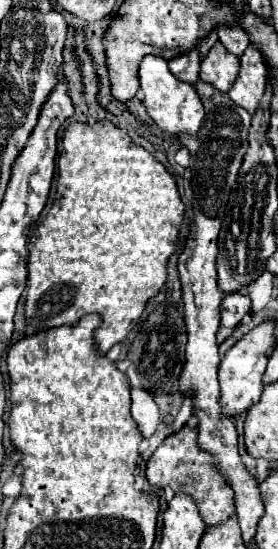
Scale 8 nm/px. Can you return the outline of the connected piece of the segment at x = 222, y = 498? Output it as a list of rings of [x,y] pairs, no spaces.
[[[181,428],[179,432],[167,436],[163,444],[155,450],[151,460],[147,462],[145,476],[151,486],[157,488],[171,488],[175,494],[187,494],[195,500],[199,514],[205,522],[207,528],[221,526],[229,516],[235,514],[233,506],[233,490],[231,486],[223,480],[223,476],[215,470],[211,454],[205,450],[199,450],[197,446],[197,430],[191,428]]]

